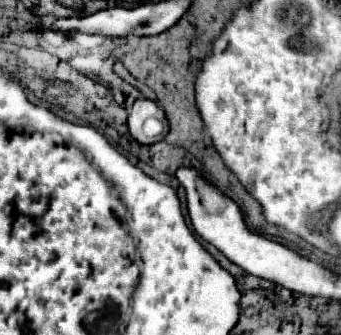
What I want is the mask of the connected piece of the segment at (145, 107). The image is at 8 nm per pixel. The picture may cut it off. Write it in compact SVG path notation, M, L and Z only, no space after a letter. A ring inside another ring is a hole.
M136 100L132 110L130 110L130 116L128 116L128 126L130 126L130 134L140 142L140 144L154 144L154 142L160 142L164 140L164 136L168 134L168 120L166 120L166 114L164 110L154 102L154 100ZM148 118L158 118L162 124L164 124L164 132L160 136L154 136L154 138L148 138L144 132L142 132L142 124L144 120Z

